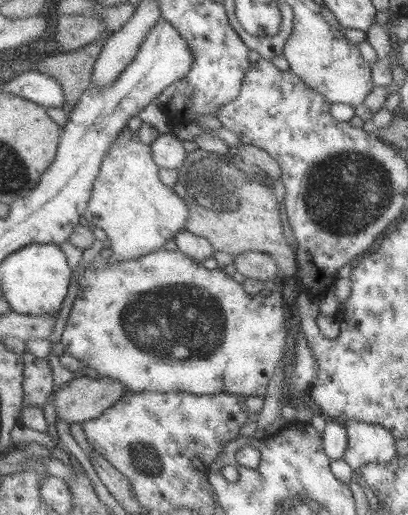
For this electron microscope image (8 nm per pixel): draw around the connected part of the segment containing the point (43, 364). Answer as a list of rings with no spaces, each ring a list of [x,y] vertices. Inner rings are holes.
[[[25,353],[25,378],[23,388],[25,391],[24,405],[44,407],[54,391],[54,377],[52,377],[52,364],[47,358],[36,358]]]

